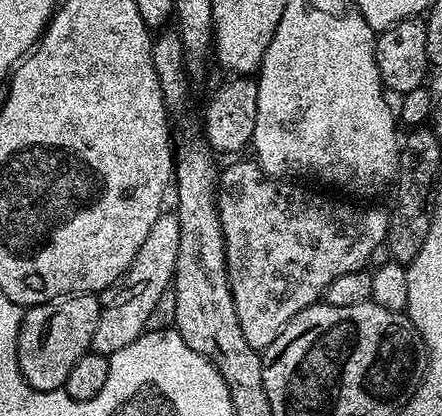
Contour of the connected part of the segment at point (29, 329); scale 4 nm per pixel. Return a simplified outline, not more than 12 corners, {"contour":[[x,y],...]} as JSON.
{"contour":[[84,293],[23,312],[17,361],[58,391],[91,350],[100,300]]}

